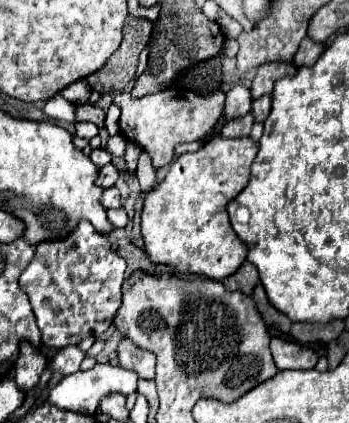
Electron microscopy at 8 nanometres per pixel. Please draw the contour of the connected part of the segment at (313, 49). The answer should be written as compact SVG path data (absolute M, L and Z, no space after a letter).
M307 36L307 38L299 44L299 50L297 50L295 58L293 58L293 64L295 64L297 68L301 68L301 66L311 66L311 64L315 64L315 60L319 58L321 52L323 52L323 46L317 44L317 42L313 42L313 40Z

